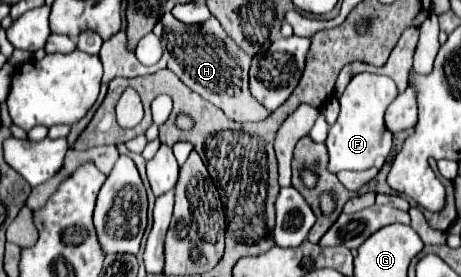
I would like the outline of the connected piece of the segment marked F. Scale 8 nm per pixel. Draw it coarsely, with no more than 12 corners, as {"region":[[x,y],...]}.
{"region":[[360,73],[338,97],[328,171],[382,167],[390,77]]}

